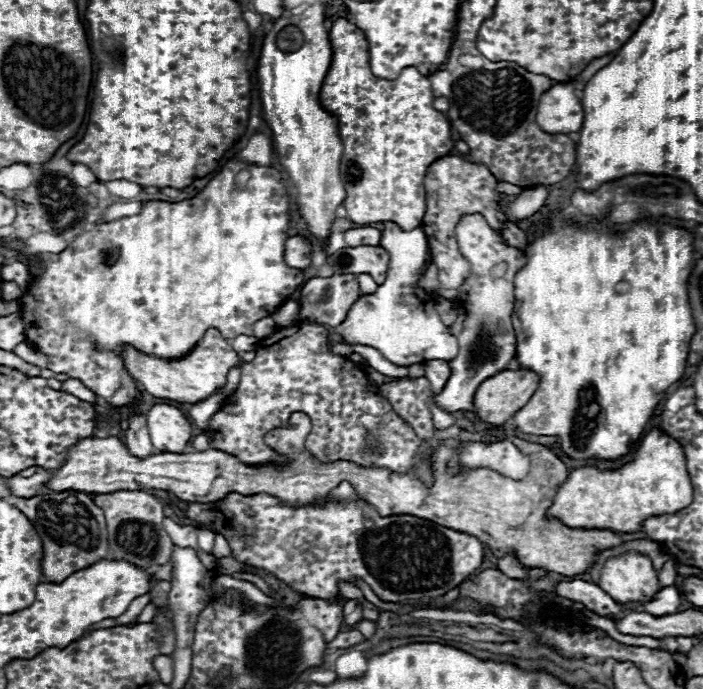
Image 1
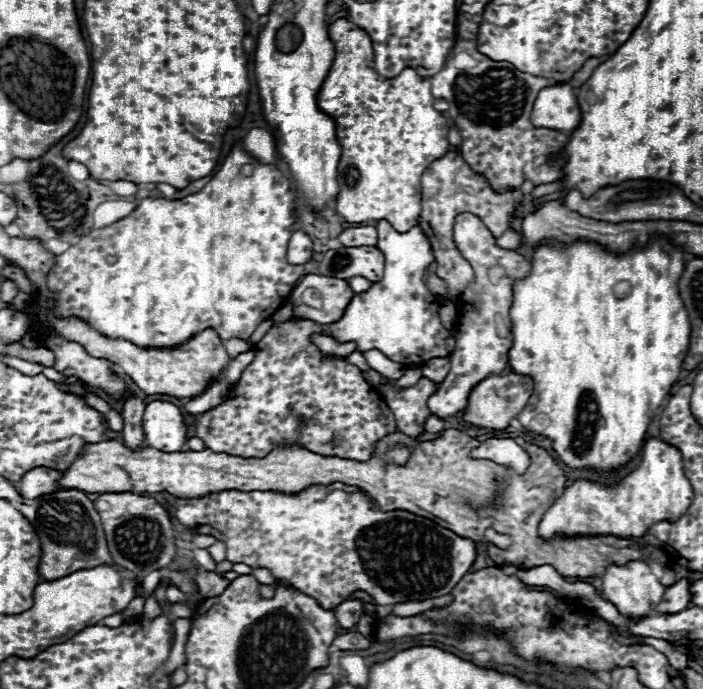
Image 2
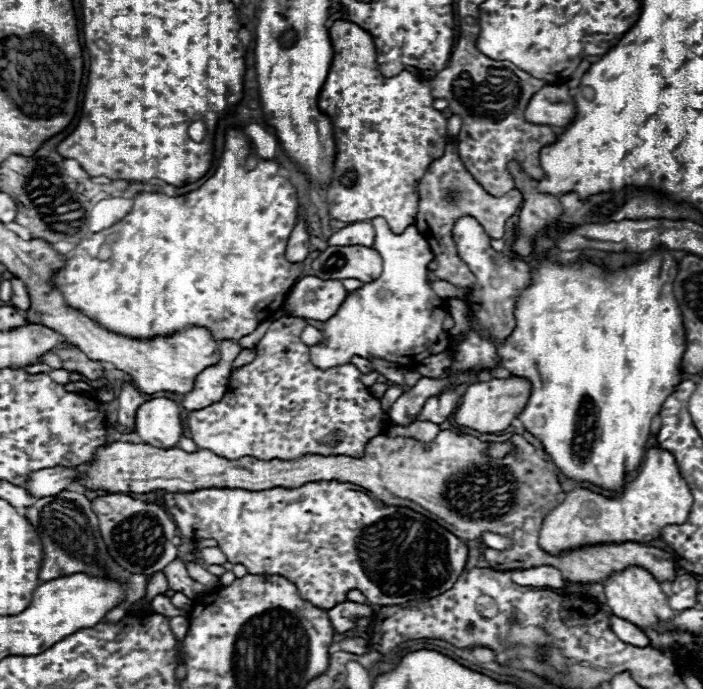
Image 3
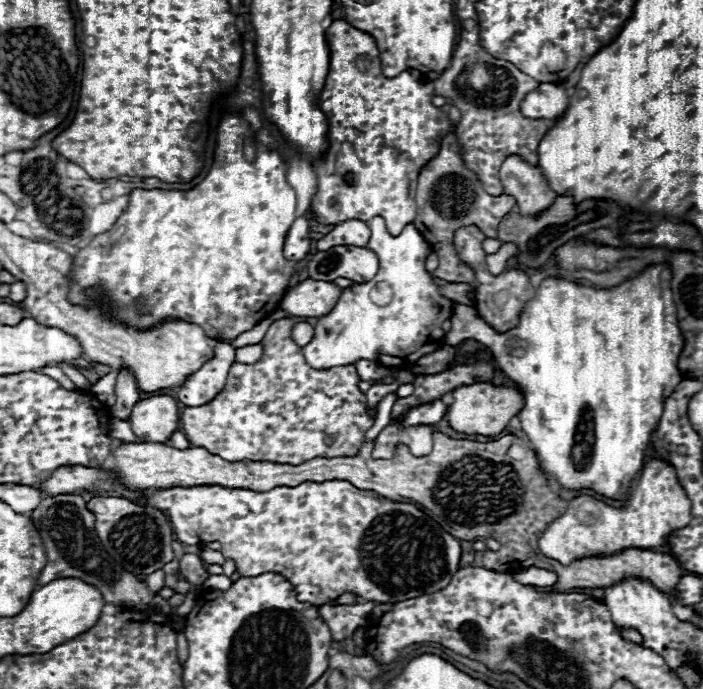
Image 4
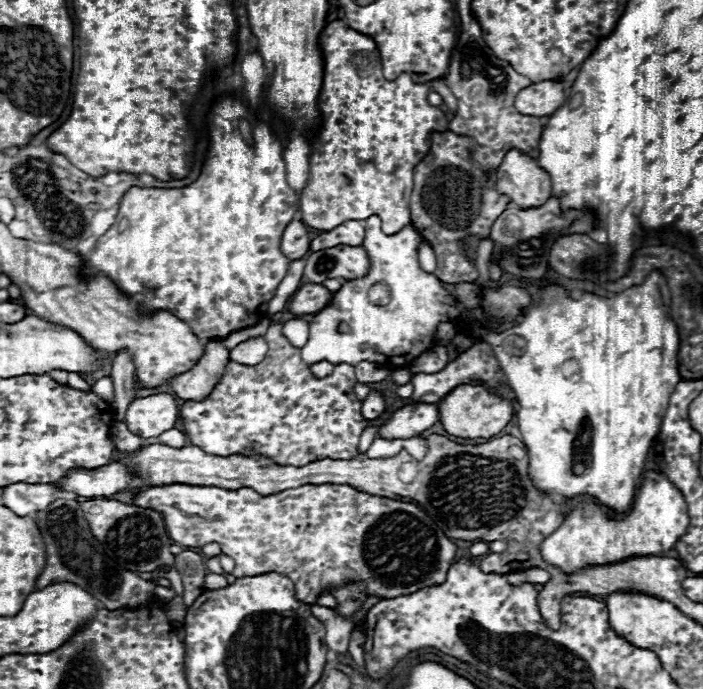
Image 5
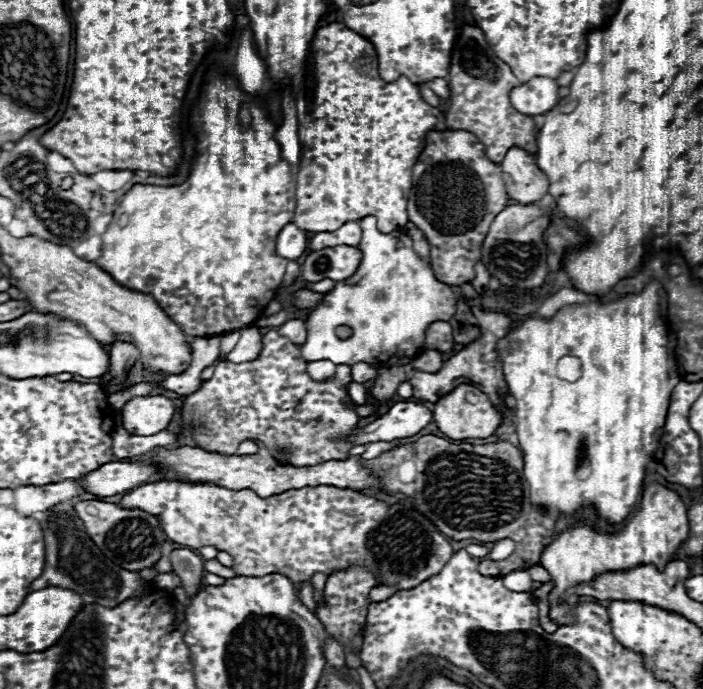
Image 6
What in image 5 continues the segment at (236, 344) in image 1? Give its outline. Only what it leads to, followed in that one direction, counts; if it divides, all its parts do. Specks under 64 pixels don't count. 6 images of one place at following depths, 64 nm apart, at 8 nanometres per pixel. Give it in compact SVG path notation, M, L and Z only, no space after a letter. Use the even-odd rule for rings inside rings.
M220 340L204 342L204 354L200 360L184 374L170 380L174 394L182 400L202 400L214 388L218 376L222 376L230 350L222 346Z

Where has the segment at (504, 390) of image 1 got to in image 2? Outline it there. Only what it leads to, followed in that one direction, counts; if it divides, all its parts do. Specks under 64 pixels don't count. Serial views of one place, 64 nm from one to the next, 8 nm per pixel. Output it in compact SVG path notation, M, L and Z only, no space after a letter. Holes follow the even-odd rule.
M506 374L506 376L494 376L494 378L486 378L480 384L476 384L476 388L472 388L470 396L468 396L468 404L464 408L462 420L468 424L474 424L478 428L492 428L492 430L504 430L510 426L510 420L518 416L518 412L526 406L528 398L534 392L534 382L530 376L522 376L522 374Z

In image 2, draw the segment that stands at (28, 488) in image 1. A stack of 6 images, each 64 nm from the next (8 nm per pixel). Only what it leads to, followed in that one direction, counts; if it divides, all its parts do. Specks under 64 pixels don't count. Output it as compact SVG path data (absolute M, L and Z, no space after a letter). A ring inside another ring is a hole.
M34 468L26 472L14 486L24 498L38 498L42 494L52 494L60 490L58 482L62 480L64 472L62 470L52 470L52 468Z

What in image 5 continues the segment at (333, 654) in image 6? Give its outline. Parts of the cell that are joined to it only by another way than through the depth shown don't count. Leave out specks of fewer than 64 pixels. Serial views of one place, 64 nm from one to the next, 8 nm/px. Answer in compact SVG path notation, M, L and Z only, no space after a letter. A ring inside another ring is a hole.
M312 604L310 606L312 614L322 620L326 624L326 638L324 638L324 644L328 646L330 652L334 654L346 654L348 652L348 640L350 640L350 632L354 626L350 626L350 620L344 620L340 616L336 616L330 608L324 608L324 606L316 606Z

